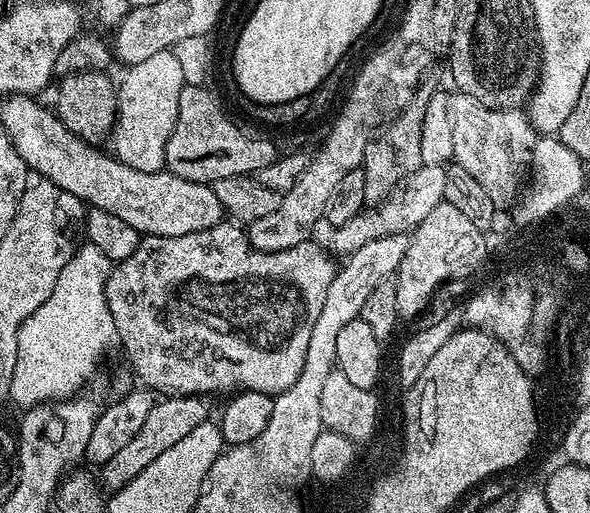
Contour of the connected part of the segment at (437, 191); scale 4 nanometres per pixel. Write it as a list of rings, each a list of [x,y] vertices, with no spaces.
[[[422,164],[420,168],[409,175],[384,202],[376,208],[366,208],[355,216],[355,220],[347,220],[347,224],[336,227],[333,233],[334,255],[348,256],[354,254],[363,244],[367,244],[376,238],[391,236],[392,234],[409,234],[419,224],[423,224],[424,218],[445,201],[445,189],[447,188],[447,176],[445,166],[427,166]]]

